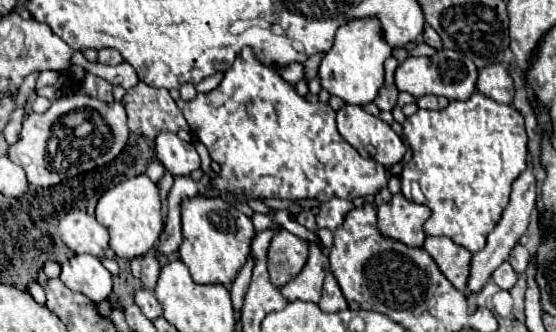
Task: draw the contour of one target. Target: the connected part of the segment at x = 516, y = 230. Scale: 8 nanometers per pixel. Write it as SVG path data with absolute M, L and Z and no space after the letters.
M527 165L527 169L515 179L513 183L513 191L511 191L511 201L509 205L505 207L503 215L501 215L501 221L497 223L497 227L489 233L487 237L487 245L473 255L471 259L471 275L469 275L469 291L471 293L479 293L481 287L487 283L487 279L491 277L491 273L509 259L509 253L511 249L517 245L519 237L527 231L527 225L529 225L529 219L531 219L531 213L535 213L535 201L537 201L537 181L535 181L535 175L533 175L533 165Z

